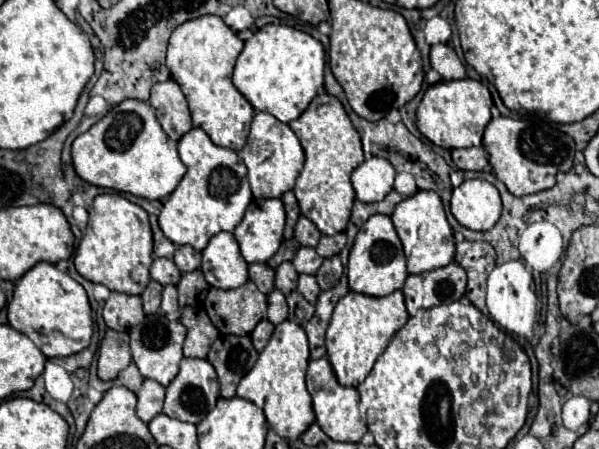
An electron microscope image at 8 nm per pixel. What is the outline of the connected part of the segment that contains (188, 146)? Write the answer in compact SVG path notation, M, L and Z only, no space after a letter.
M202 128L186 132L178 142L178 152L188 172L176 190L166 198L158 224L168 240L174 244L190 244L200 252L214 234L222 230L232 232L238 226L246 206L252 202L252 192L246 178L246 166L238 152L212 144Z

